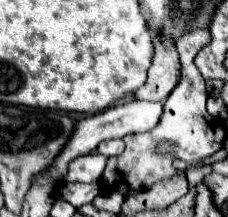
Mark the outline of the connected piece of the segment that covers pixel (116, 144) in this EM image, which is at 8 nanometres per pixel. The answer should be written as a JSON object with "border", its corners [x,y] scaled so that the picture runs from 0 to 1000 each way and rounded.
{"border":[[[491,641],[491,650],[447,650],[421,696],[465,714],[465,724],[491,724],[491,714],[526,714],[535,687],[544,687],[544,650],[535,641]]]}

